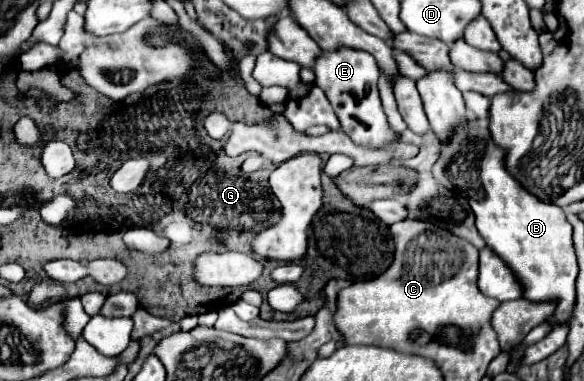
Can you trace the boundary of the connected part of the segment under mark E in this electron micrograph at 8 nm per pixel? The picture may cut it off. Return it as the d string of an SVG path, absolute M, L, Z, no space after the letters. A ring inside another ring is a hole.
M337 48L333 52L321 52L315 60L317 70L317 86L331 100L339 120L341 130L351 136L351 140L361 146L381 146L383 142L393 142L395 132L387 126L387 118L377 92L379 68L375 58L369 52L353 50L353 48Z

